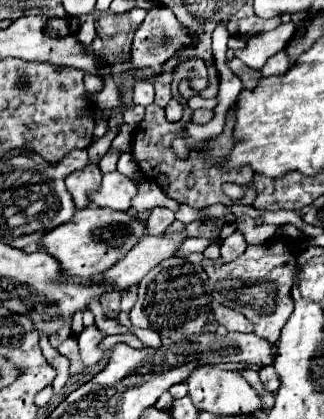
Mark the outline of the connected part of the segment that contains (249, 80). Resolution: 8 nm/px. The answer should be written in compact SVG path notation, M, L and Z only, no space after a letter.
M232 57L228 61L228 67L242 79L242 87L246 87L246 89L254 89L256 87L256 81L260 79L260 71L248 69L248 65L244 65L238 57Z

